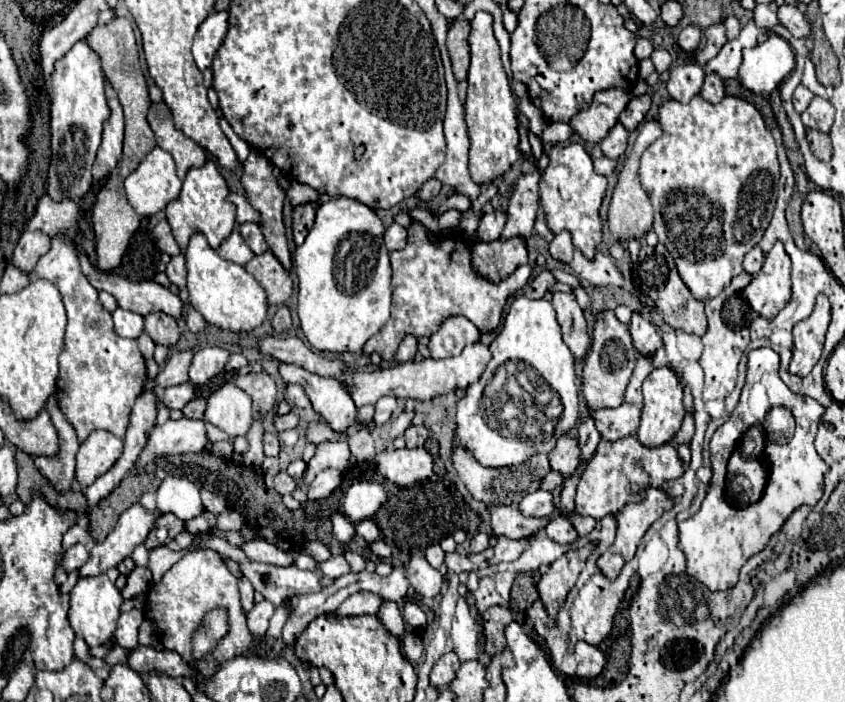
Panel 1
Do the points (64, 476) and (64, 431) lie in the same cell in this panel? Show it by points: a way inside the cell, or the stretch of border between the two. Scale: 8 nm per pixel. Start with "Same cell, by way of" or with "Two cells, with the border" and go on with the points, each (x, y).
Same cell, by way of (69, 455)

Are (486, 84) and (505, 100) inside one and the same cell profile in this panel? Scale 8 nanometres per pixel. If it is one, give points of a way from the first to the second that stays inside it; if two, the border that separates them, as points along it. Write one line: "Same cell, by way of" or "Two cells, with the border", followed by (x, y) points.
Same cell, by way of (504, 104)

